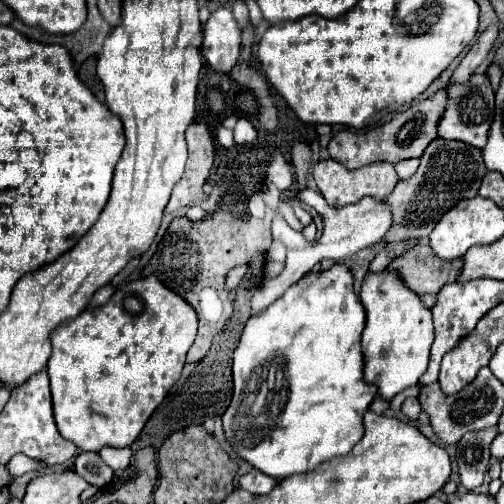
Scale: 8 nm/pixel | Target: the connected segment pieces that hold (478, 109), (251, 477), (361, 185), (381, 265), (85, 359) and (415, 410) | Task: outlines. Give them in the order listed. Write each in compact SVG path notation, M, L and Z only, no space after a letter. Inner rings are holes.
M476 74L470 84L464 84L462 88L446 88L450 96L450 104L446 106L446 116L442 118L442 124L438 126L438 136L446 140L460 140L466 144L474 144L476 148L484 148L488 140L488 132L494 120L494 92L490 88L490 82L486 80L486 74Z
M248 472L240 478L240 490L246 490L250 494L268 494L274 488L276 480L270 480L262 476L262 472Z
M326 158L326 160L320 160L318 164L314 164L312 174L314 174L314 180L316 180L316 186L318 186L320 194L334 208L342 208L346 204L354 204L362 196L386 198L394 190L394 186L398 184L398 176L396 176L394 164L390 164L390 162L374 162L374 164L368 164L368 166L358 168L358 170L348 170L344 164L336 162L332 158Z
M382 250L382 252L378 252L378 254L376 254L376 258L370 262L368 272L382 272L388 264L390 264L390 256Z
M148 276L128 282L114 292L104 306L86 308L78 316L80 318L62 324L52 336L52 356L46 372L50 376L56 426L60 434L80 450L98 452L102 446L130 446L182 374L186 352L192 346L198 328L196 310L182 296L166 288L156 276Z
M406 398L404 404L402 404L402 412L410 418L410 420L418 420L422 408L420 408L420 402L416 398Z

